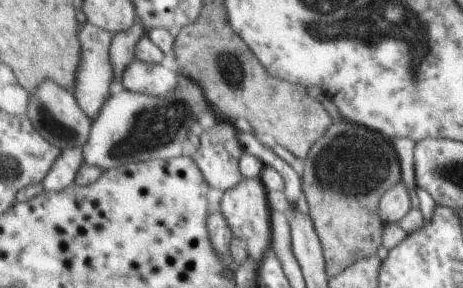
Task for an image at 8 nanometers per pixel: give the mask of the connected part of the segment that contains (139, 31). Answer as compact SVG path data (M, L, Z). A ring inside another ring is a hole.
M138 19L130 29L115 35L111 53L117 72L115 91L123 88L123 74L137 58L138 43L148 34L147 27Z

